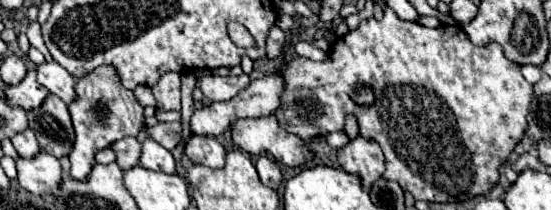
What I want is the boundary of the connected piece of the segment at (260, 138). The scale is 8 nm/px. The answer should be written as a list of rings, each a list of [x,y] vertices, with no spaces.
[[[273,115],[259,119],[239,119],[231,127],[233,143],[249,155],[273,155],[275,161],[281,161],[289,167],[303,165],[311,159],[305,143],[295,135],[289,135],[279,127]]]

